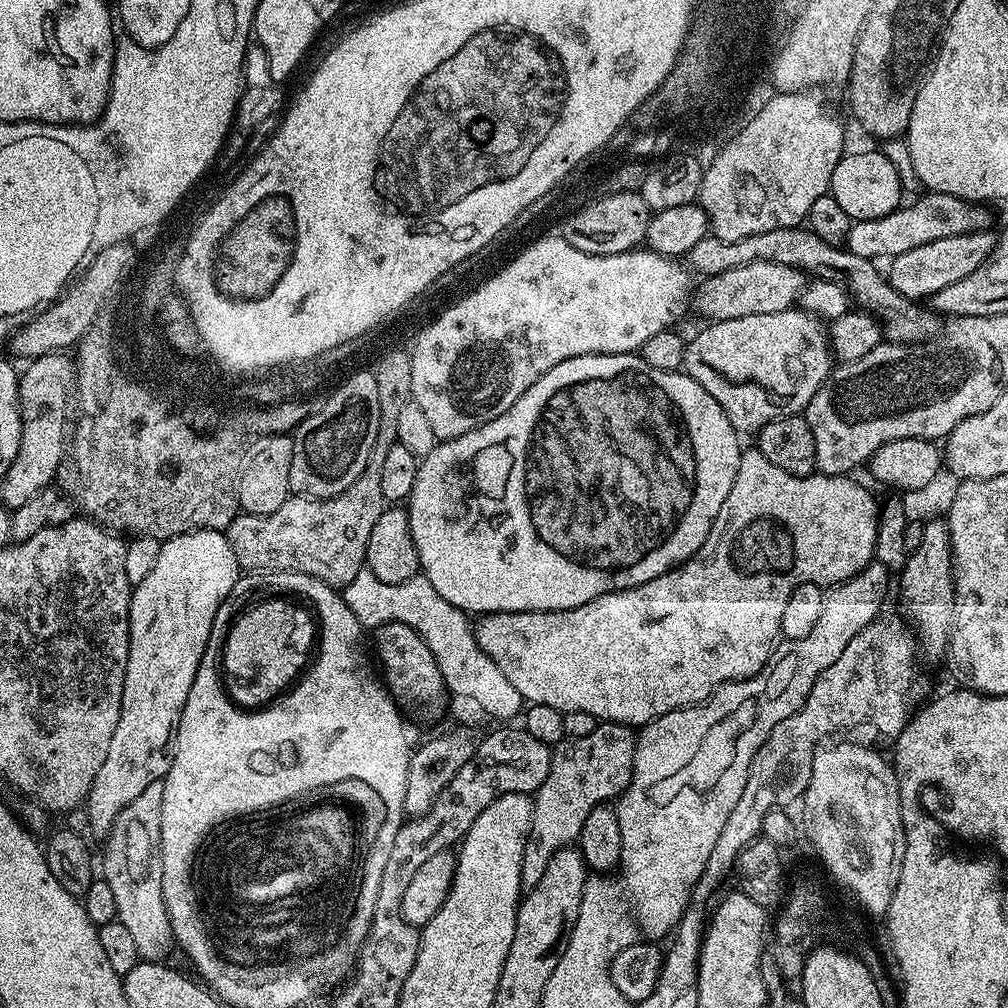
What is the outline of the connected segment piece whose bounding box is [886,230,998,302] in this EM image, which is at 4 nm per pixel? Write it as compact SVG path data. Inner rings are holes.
M992 230L958 234L954 238L938 238L938 242L926 242L926 246L914 246L914 250L906 250L906 254L891 257L889 264L892 265L886 268L886 272L898 294L924 302L945 286L962 282L966 274L974 274L974 270L978 270L978 266L990 258L997 241L997 233L992 233Z

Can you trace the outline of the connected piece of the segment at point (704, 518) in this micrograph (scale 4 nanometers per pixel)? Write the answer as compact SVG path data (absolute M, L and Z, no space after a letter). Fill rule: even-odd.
M635 352L590 354L589 356L570 358L566 362L558 362L558 366L554 366L554 370L542 374L542 378L538 378L538 382L534 382L534 386L530 386L530 390L526 390L526 394L522 394L522 398L518 398L518 402L514 402L514 406L510 406L510 410L506 410L506 414L498 414L498 418L494 418L482 427L470 430L458 438L439 441L434 446L434 450L430 450L430 454L426 454L420 460L420 469L418 478L414 482L414 490L406 501L408 516L411 518L412 537L420 558L420 572L430 582L430 586L434 586L434 590L438 590L438 594L442 594L442 598L446 598L446 602L458 606L469 614L570 610L574 606L594 602L594 598L598 598L602 594L621 592L627 588L642 586L646 582L650 582L650 578L658 578L669 572L671 568L679 568L700 549L702 542L706 542L706 538L714 526L714 518L718 518L718 510L722 510L722 502L726 502L726 494L730 494L730 486L734 486L734 474L738 474L742 451L742 443L740 444L739 439L741 440L741 437L738 435L736 427L732 425L730 418L726 418L722 406L718 406L718 402L714 402L714 398L710 398L710 394L706 394L706 390L702 390L702 386L698 386L698 382L694 382L694 378L690 378L683 371L654 370L654 366L645 362L643 355Z

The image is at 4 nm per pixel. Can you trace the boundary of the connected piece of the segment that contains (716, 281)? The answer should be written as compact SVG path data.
M759 260L726 270L723 274L714 274L700 283L694 292L695 311L697 308L705 316L705 321L715 322L746 318L749 314L778 314L778 310L793 307L804 293L806 276L797 268L782 266L782 262Z

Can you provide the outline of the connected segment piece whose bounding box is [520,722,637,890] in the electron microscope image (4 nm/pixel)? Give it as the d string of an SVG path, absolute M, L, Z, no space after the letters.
M600 722L591 734L583 738L567 737L552 748L550 774L546 774L546 782L542 782L532 802L532 825L522 858L521 889L536 888L542 882L542 874L546 874L550 858L560 848L579 841L590 810L615 801L627 790L632 781L636 737L637 733L629 725Z

